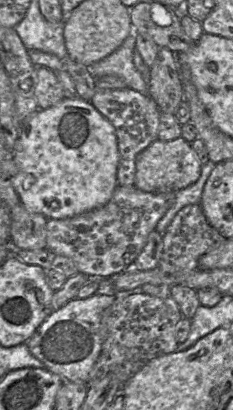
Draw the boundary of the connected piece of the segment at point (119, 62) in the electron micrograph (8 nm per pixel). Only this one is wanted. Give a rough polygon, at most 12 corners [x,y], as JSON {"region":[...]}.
{"region":[[133,31],[113,53],[86,68],[95,79],[117,76],[127,88],[149,95],[133,63]]}

